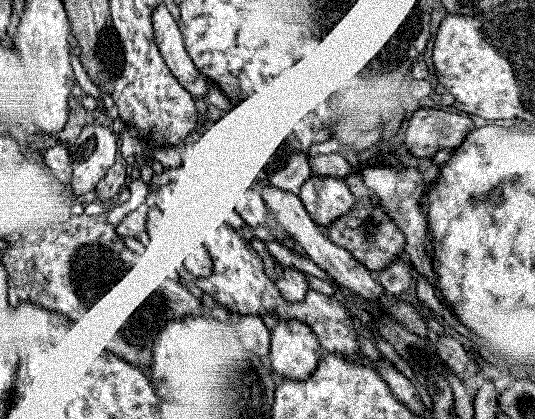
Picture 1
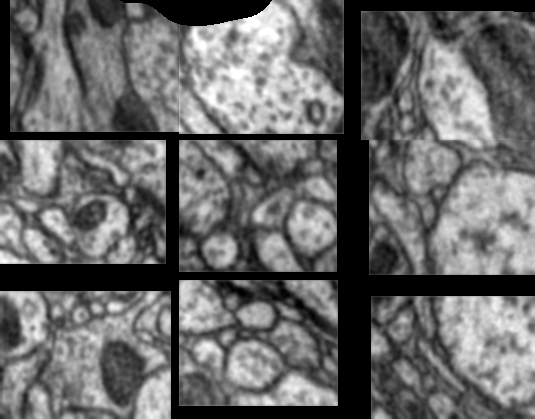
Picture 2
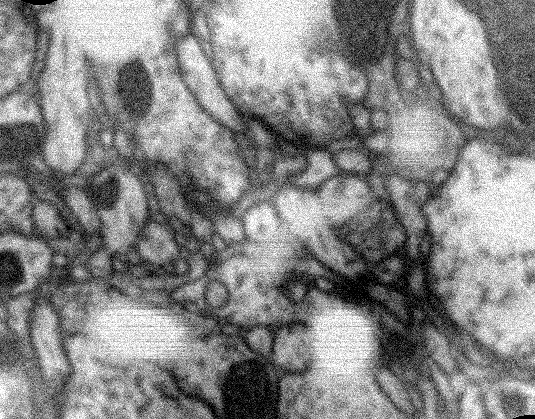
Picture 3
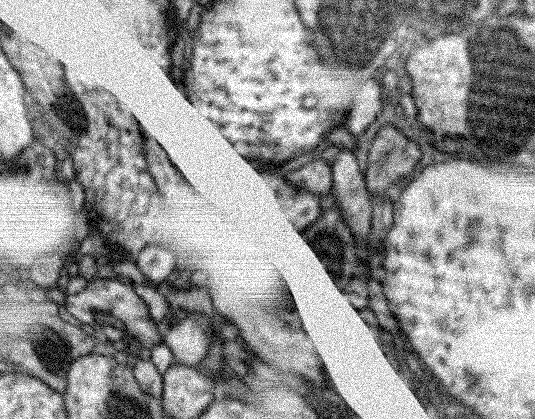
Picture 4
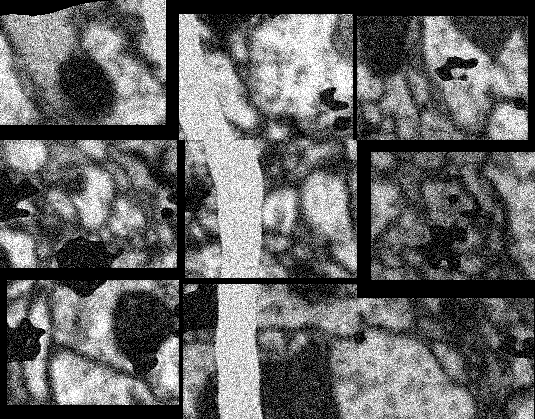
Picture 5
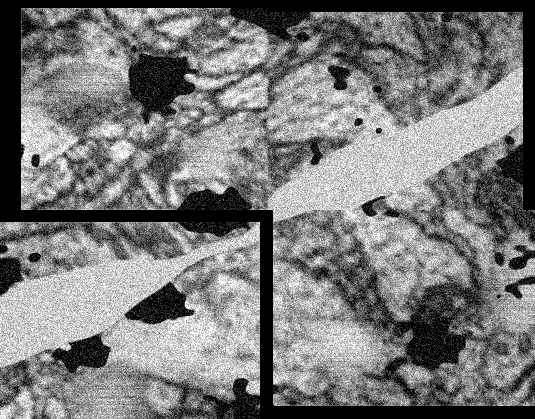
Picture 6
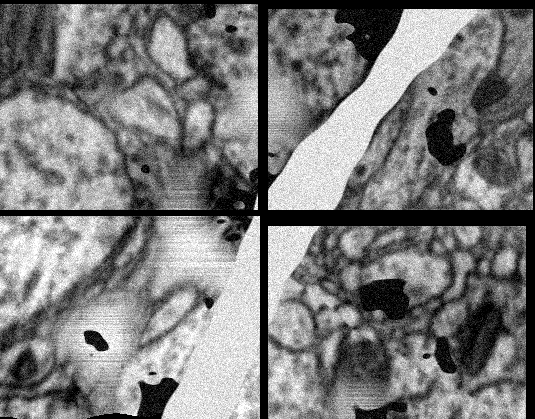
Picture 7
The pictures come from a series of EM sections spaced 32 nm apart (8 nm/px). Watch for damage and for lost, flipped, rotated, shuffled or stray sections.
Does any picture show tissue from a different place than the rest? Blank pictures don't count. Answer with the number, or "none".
6

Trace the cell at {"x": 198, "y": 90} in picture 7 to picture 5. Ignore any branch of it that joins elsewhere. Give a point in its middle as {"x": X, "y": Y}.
{"x": 373, "y": 115}

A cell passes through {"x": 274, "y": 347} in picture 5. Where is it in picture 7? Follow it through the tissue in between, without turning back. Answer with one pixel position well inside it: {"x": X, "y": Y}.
{"x": 330, "y": 318}

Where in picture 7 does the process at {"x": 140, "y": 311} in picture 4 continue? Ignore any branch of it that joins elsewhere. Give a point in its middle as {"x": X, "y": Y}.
{"x": 412, "y": 274}

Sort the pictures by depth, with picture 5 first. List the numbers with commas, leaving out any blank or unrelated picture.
5, 3, 1, 2, 4, 7

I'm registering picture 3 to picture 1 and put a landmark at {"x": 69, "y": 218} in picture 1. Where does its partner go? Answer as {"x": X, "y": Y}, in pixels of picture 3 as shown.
{"x": 112, "y": 274}

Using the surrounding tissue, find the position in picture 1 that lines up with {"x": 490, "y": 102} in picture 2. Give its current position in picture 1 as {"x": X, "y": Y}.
{"x": 513, "y": 75}

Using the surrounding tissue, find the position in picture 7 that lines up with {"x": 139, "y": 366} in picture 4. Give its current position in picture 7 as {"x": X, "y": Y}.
{"x": 375, "y": 333}

